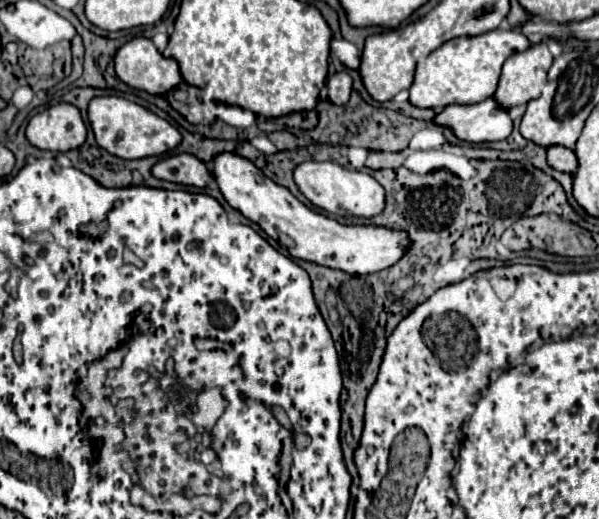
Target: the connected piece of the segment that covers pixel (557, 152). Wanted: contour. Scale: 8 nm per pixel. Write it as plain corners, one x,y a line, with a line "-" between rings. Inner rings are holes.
549,146
547,148
547,164
553,170
573,174
577,170
577,156
571,148
561,148
561,146

